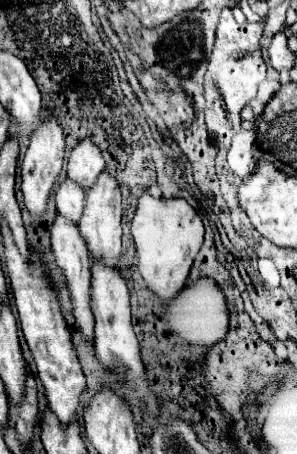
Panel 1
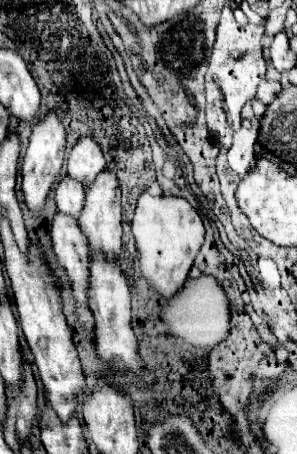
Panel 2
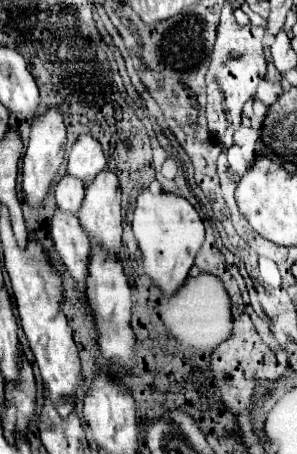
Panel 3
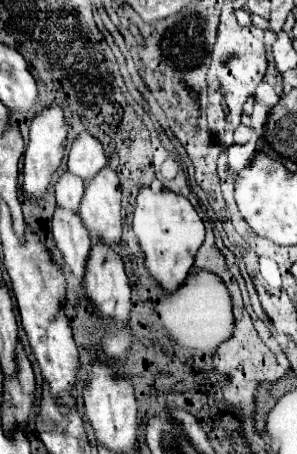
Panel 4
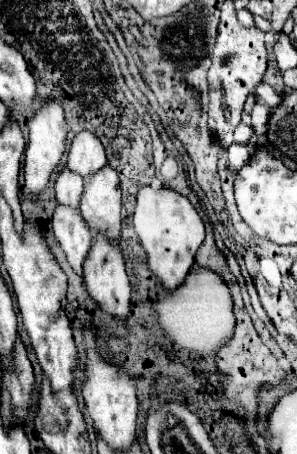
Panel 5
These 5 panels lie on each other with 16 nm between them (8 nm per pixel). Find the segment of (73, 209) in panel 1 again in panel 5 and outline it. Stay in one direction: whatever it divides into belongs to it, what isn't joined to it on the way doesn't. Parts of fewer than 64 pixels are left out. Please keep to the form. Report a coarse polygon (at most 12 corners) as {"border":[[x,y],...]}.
{"border":[[64,168],[56,180],[58,204],[78,208],[84,180]]}

